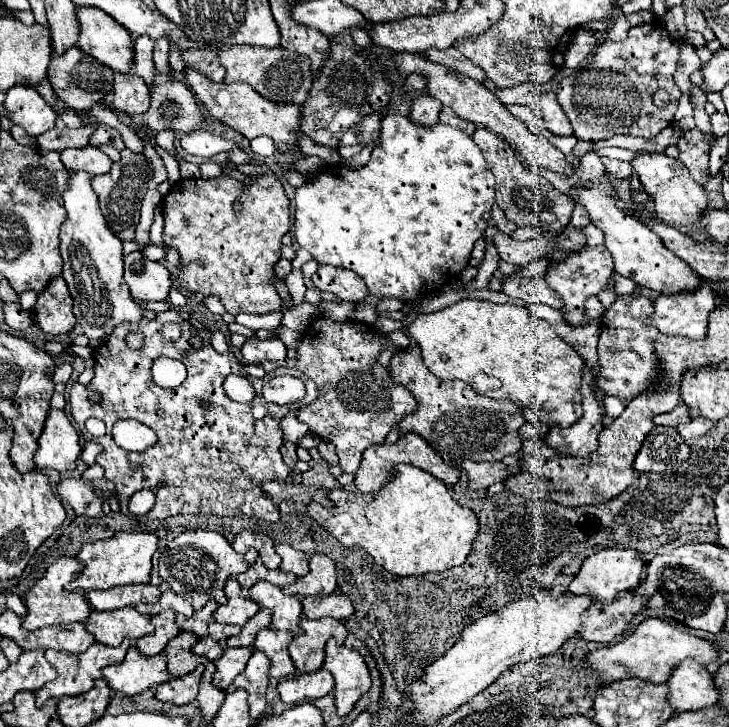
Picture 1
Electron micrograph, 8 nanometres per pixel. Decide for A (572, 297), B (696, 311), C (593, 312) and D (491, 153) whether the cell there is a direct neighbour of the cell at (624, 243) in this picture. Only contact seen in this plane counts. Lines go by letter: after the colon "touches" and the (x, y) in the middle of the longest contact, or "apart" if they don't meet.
A: touches (611, 257)
B: touches (680, 291)
C: apart
D: touches (570, 198)

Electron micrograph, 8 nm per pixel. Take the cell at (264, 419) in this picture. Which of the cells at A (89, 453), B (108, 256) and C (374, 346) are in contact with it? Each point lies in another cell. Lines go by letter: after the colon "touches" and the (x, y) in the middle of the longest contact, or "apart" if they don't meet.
A: touches (99, 443)
B: touches (126, 321)
C: touches (306, 376)

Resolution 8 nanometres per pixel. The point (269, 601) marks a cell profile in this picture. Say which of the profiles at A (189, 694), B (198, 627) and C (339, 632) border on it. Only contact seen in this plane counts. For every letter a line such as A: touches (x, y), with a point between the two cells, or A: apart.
A: apart
B: apart
C: touches (299, 626)

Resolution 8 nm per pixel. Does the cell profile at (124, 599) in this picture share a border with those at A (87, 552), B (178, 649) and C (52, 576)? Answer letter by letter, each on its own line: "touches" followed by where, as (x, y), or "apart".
A: touches (117, 586)
B: apart
C: touches (87, 601)

